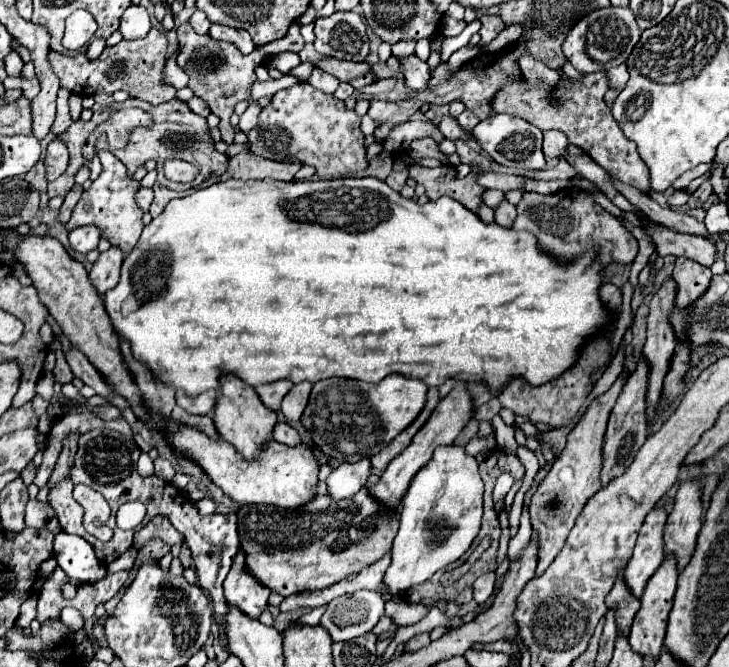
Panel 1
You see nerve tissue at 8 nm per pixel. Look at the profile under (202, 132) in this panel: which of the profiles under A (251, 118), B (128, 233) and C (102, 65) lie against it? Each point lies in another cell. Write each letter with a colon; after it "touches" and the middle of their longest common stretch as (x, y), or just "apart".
A: apart
B: touches (124, 165)
C: touches (152, 103)

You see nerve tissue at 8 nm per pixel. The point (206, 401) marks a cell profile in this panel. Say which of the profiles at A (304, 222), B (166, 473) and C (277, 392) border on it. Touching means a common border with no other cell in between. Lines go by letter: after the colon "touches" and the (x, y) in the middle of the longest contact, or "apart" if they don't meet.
A: touches (195, 395)
B: apart
C: apart

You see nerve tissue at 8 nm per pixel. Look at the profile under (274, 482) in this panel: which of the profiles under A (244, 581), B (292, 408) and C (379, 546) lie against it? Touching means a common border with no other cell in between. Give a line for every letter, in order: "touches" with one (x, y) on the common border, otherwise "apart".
A: apart
B: apart
C: touches (277, 505)

